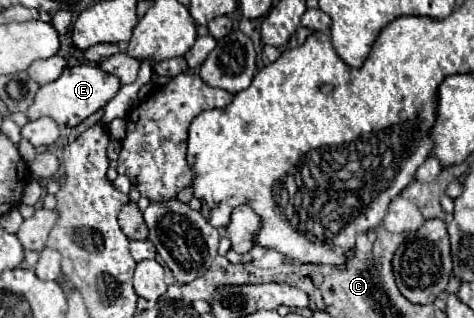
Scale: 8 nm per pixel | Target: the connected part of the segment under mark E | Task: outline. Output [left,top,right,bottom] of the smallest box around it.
[26,63,120,127]

